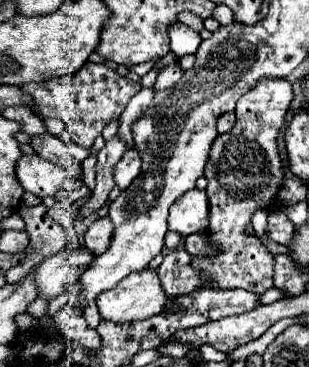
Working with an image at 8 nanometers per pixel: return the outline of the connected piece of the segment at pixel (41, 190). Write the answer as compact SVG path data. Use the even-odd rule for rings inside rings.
M32 154L32 156L22 156L16 162L16 176L26 192L44 198L44 196L56 196L62 190L68 172L66 168Z

